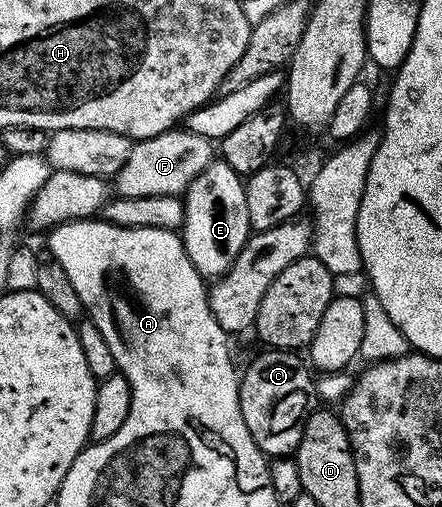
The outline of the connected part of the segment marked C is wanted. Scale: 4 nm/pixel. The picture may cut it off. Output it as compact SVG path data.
M263 349L252 363L241 371L241 417L245 417L245 429L249 429L255 444L268 457L294 456L303 436L305 421L317 403L316 376L305 362L304 356L303 359L301 356L302 354L293 351Z

